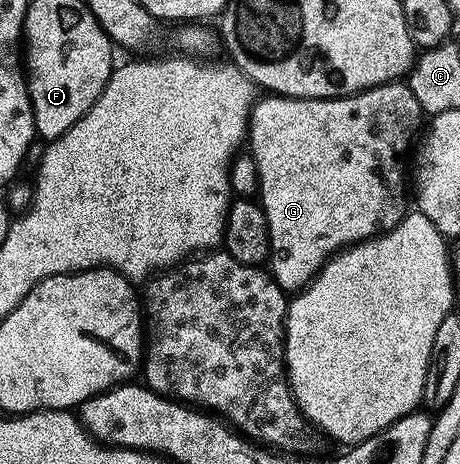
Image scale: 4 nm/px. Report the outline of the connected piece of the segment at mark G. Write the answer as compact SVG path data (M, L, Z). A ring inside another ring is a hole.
M403 81L382 83L380 87L370 87L355 95L340 95L338 99L288 99L274 93L266 97L251 108L249 154L257 165L257 199L269 229L269 274L284 293L298 293L343 248L380 236L400 223L394 189L374 183L371 178L402 173L403 163L399 158L406 153L419 127L421 112L417 97L413 97L410 86Z

